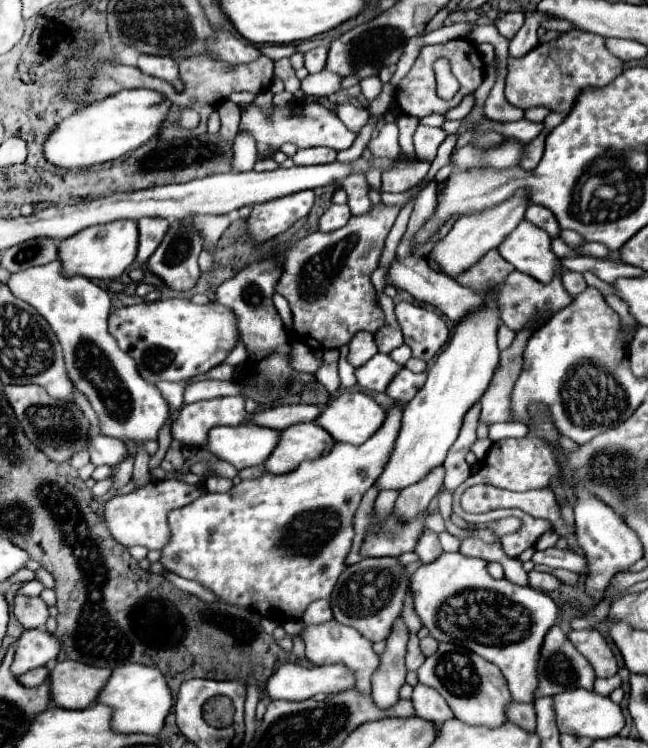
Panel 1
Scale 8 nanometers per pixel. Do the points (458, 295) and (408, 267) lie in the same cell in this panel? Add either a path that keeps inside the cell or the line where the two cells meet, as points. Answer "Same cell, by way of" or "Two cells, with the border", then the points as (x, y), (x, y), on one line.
Same cell, by way of (439, 292), (421, 284)

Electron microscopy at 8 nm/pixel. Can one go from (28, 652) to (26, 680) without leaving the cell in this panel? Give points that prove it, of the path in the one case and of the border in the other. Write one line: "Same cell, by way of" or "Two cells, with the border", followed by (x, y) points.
Two cells, with the border (17, 677), (22, 676), (23, 674), (30, 672), (31, 670), (40, 668), (41, 666), (51, 664)

